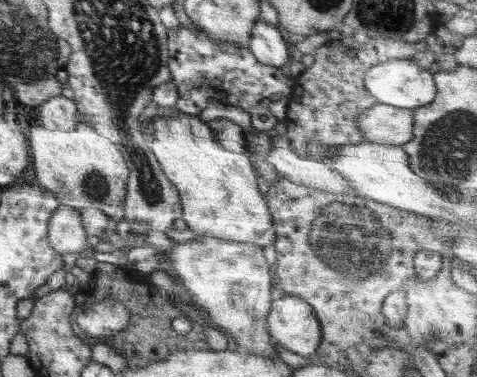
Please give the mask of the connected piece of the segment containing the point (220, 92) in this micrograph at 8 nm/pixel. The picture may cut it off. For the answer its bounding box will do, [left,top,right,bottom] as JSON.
[167,26,292,133]

